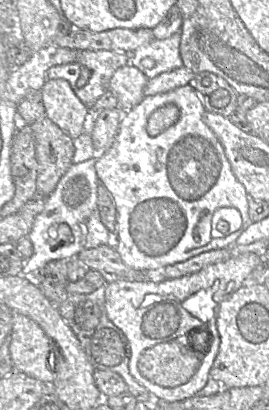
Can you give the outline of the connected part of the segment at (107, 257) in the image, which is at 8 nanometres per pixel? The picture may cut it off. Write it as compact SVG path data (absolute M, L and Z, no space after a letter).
M109 245L81 251L78 260L88 269L100 272L108 280L131 282L161 282L165 280L163 270L140 271L127 266L117 250Z

